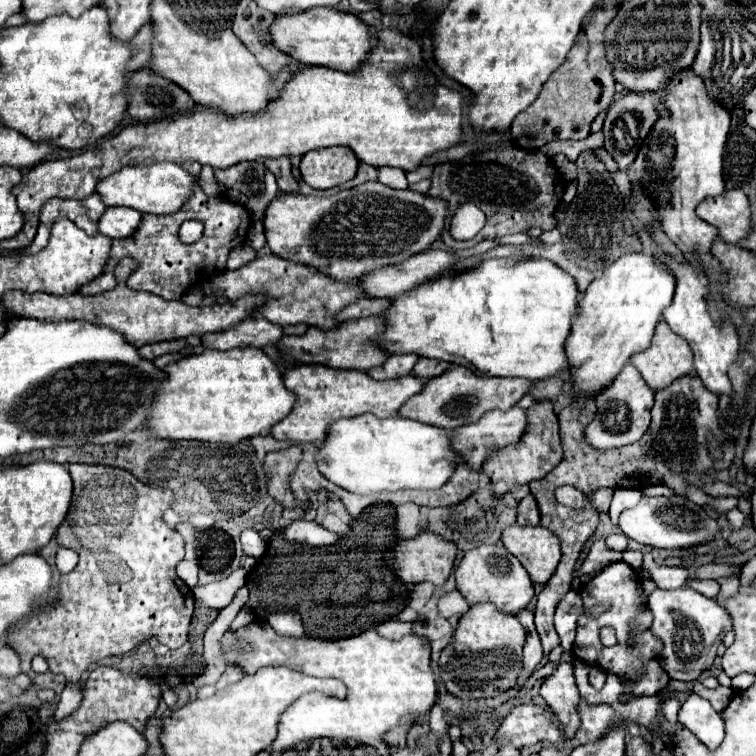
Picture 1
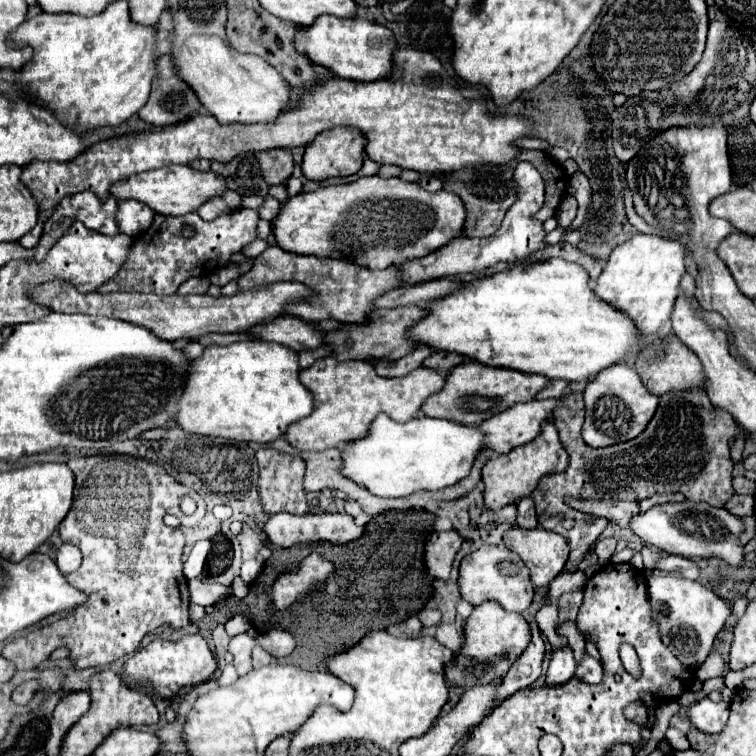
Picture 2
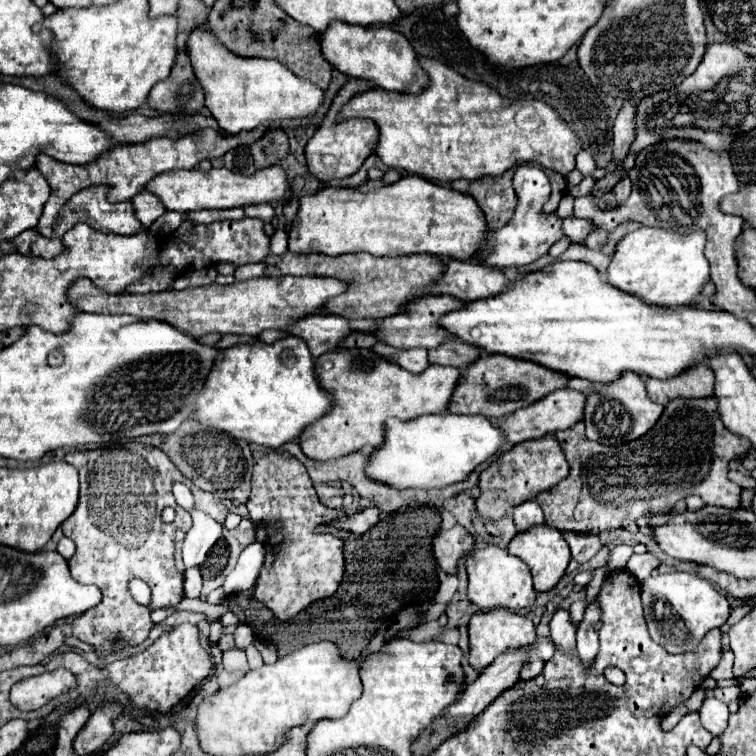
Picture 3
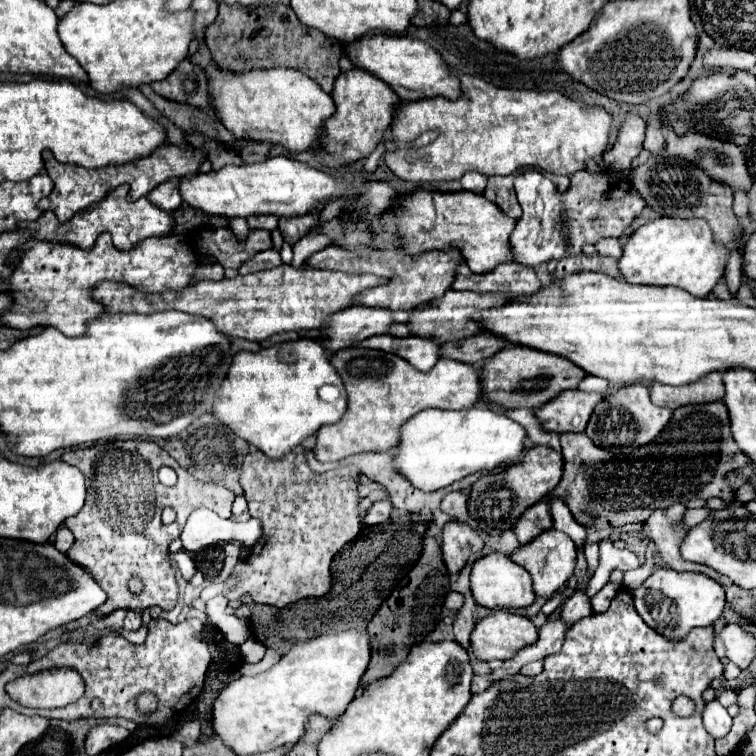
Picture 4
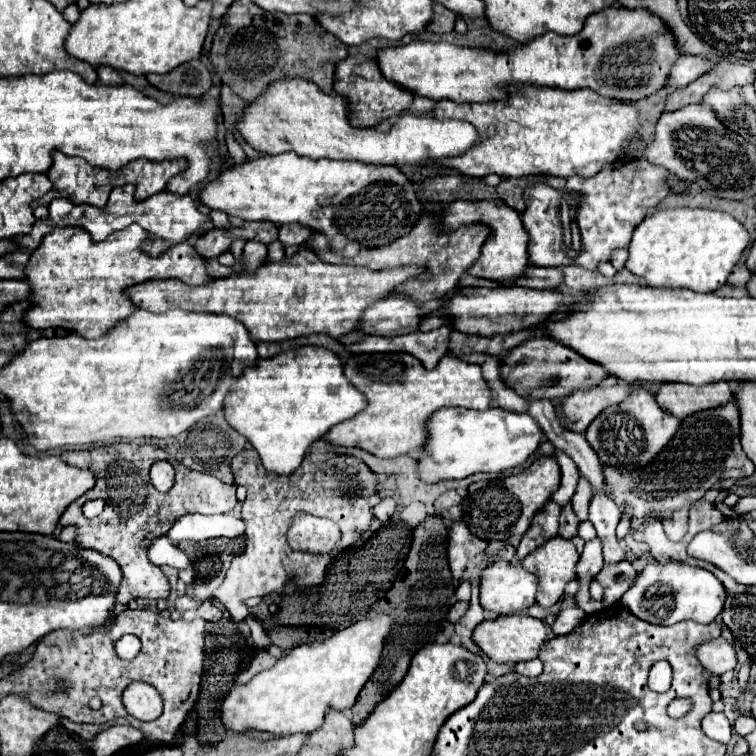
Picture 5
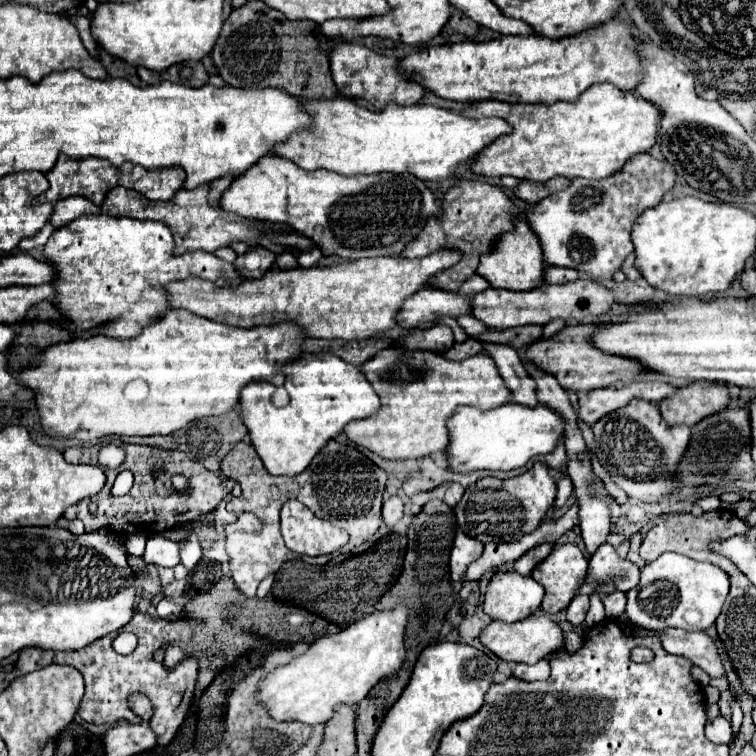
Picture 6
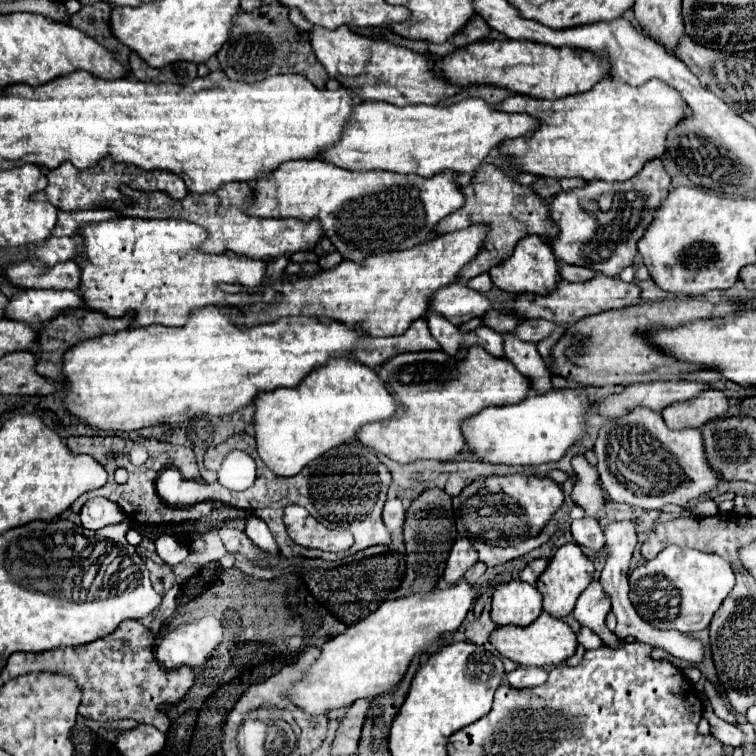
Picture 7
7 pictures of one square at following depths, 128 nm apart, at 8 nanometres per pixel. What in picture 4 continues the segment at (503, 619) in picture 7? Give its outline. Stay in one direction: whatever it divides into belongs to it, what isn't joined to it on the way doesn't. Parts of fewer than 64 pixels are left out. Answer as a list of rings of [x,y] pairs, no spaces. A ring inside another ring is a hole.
[[[492,552],[492,554],[482,556],[474,562],[472,572],[470,572],[470,590],[472,590],[476,604],[490,608],[490,610],[526,608],[536,600],[530,574],[522,566],[518,566],[516,562],[512,562],[508,556],[504,556],[500,552]]]

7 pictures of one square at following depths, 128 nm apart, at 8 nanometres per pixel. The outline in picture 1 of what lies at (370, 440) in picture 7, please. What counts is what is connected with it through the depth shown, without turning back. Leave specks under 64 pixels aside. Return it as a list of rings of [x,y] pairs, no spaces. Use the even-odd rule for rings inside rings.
[[[302,364],[286,368],[282,374],[284,386],[296,394],[296,404],[288,416],[284,416],[270,434],[276,440],[290,440],[290,442],[324,442],[328,424],[340,418],[352,418],[360,414],[374,414],[378,418],[388,418],[398,414],[398,408],[414,394],[418,394],[426,380],[420,380],[412,374],[400,376],[396,380],[372,380],[366,372],[356,370],[336,370],[318,364]]]

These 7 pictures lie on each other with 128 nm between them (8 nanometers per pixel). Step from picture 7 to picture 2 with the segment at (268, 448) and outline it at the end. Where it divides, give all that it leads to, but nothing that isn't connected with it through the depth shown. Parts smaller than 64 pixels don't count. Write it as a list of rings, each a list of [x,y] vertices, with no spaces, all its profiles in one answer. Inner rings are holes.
[[[236,342],[230,346],[208,346],[204,354],[190,362],[184,390],[178,402],[176,422],[184,432],[228,438],[238,442],[272,442],[284,434],[288,424],[308,416],[314,408],[312,394],[298,380],[296,352],[272,342]]]

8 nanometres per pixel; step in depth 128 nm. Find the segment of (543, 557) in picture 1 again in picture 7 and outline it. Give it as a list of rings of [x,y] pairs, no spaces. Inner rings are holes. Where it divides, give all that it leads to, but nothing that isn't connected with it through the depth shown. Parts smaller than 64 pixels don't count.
[[[570,542],[564,544],[556,550],[554,558],[550,560],[548,568],[540,574],[536,588],[542,592],[544,596],[544,610],[556,618],[568,616],[576,604],[576,598],[582,594],[582,590],[586,590],[586,586],[592,582],[592,574],[594,574],[594,564],[590,562],[590,558],[584,556],[584,552],[580,550],[578,544]]]

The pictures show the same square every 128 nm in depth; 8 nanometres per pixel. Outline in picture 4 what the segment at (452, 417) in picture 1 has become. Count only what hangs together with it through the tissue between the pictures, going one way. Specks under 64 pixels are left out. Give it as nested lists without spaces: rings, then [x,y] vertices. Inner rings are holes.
[[[506,346],[496,352],[480,370],[480,384],[482,384],[482,400],[494,404],[502,410],[514,408],[540,408],[562,390],[576,388],[578,382],[584,378],[584,370],[572,364],[568,358],[560,358],[554,354],[544,354],[526,346]]]

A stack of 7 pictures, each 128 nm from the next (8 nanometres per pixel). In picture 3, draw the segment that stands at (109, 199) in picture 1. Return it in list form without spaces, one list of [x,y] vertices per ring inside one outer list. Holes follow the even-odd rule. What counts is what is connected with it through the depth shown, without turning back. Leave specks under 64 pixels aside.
[[[272,166],[266,170],[258,170],[256,176],[240,176],[230,172],[228,168],[212,168],[208,172],[202,170],[170,170],[164,174],[158,174],[156,178],[152,178],[146,186],[146,192],[154,194],[166,210],[174,210],[174,212],[194,212],[194,210],[202,210],[202,208],[244,208],[248,204],[258,204],[258,202],[282,202],[288,192],[290,192],[290,184],[286,180],[286,174],[280,166]]]

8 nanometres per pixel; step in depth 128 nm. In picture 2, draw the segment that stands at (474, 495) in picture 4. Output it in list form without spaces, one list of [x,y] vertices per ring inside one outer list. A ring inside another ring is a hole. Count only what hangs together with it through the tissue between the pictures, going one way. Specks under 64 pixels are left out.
[[[552,420],[542,424],[540,436],[536,436],[532,442],[514,448],[510,454],[498,456],[494,460],[488,460],[482,468],[482,480],[484,480],[484,502],[492,510],[500,510],[506,504],[514,504],[524,496],[530,496],[536,488],[538,480],[552,472],[562,472],[568,466],[568,452],[564,450],[558,430]]]

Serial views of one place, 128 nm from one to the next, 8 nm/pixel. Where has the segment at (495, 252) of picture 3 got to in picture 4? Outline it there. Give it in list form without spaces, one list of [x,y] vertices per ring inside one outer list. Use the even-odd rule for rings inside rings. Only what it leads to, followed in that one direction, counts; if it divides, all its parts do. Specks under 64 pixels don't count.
[[[526,170],[516,176],[514,188],[522,206],[522,218],[510,234],[510,244],[514,262],[524,266],[580,254],[584,244],[596,244],[600,238],[620,238],[646,206],[628,182],[614,182],[610,172],[576,172],[572,186],[566,192],[558,192],[554,182],[542,172]]]

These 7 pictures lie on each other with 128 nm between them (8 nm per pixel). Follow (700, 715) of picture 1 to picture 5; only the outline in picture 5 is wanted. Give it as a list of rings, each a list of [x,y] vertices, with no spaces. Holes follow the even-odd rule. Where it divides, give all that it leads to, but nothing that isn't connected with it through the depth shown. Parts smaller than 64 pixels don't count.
[[[708,712],[702,718],[702,730],[708,738],[718,740],[722,744],[728,744],[730,736],[732,736],[732,726],[730,726],[728,718],[724,716],[724,712]]]

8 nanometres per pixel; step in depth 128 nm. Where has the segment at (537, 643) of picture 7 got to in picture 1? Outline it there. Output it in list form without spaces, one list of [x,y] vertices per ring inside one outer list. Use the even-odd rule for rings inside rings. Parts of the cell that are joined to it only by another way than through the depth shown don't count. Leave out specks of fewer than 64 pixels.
[[[482,602],[470,606],[470,610],[460,618],[452,642],[440,654],[440,678],[446,690],[464,700],[494,698],[516,686],[522,672],[522,646],[526,632],[516,616],[502,614],[492,604]]]

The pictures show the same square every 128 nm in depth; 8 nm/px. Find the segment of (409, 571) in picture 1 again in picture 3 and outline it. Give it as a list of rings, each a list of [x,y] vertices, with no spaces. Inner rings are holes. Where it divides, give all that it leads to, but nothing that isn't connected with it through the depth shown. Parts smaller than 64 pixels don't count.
[[[464,526],[442,530],[434,538],[434,558],[446,574],[456,574],[458,560],[474,548],[474,540]]]

